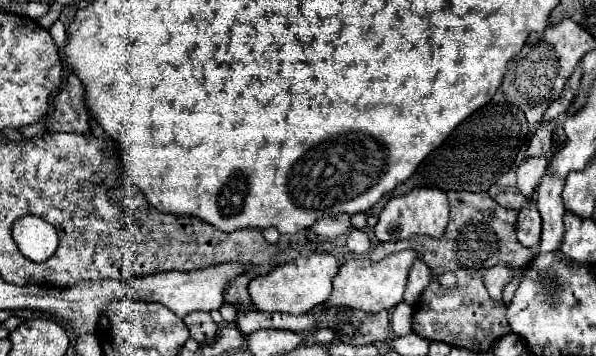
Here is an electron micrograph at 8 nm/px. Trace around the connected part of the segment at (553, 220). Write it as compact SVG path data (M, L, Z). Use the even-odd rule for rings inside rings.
M547 170L537 186L537 208L543 218L539 252L553 252L553 250L559 250L561 246L561 238L565 232L563 230L565 206L561 198L563 184L565 180L561 180L559 176L549 176L549 170Z

